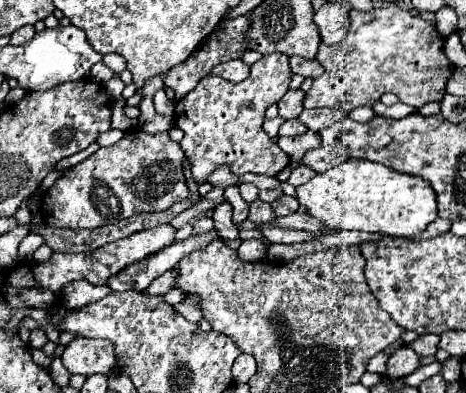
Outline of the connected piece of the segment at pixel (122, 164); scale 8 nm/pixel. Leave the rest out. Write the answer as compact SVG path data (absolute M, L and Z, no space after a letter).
M134 127L116 145L100 147L82 163L66 169L44 193L40 213L54 227L94 229L138 213L164 211L190 195L184 179L184 161L186 155L180 143L170 139L170 129L150 135Z

